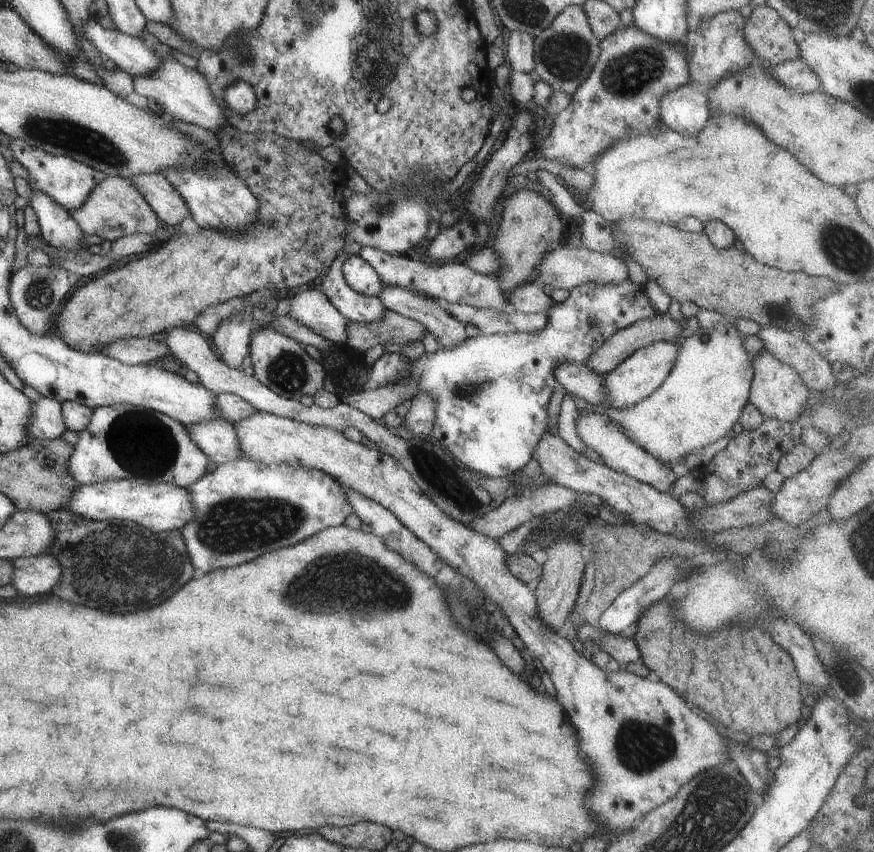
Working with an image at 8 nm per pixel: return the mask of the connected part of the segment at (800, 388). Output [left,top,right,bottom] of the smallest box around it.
[748,349,808,422]

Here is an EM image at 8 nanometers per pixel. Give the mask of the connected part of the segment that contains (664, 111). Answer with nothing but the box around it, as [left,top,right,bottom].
[659,84,711,136]

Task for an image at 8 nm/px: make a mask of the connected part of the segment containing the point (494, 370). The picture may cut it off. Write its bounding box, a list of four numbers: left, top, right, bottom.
[407,279,656,477]

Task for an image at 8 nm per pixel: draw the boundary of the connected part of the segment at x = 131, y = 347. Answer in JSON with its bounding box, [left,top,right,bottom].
[97,337,171,365]

